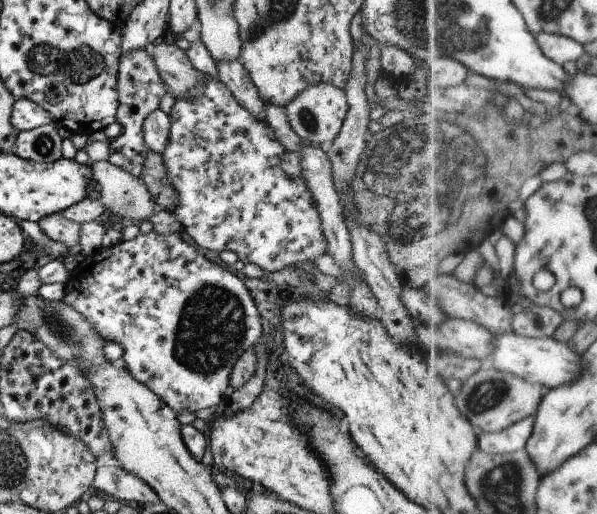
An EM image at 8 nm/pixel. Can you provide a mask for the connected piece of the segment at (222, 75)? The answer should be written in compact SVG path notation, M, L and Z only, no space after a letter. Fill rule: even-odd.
M240 59L217 63L215 68L218 81L227 87L236 103L255 119L263 119L264 103Z

